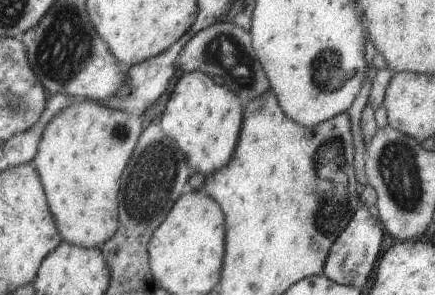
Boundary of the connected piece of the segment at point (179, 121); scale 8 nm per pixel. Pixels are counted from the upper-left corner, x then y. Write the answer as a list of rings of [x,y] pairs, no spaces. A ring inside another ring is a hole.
[[[201,71],[183,73],[176,81],[159,122],[185,155],[188,167],[198,173],[212,173],[226,165],[239,138],[243,107],[239,97],[224,84],[214,83]]]

